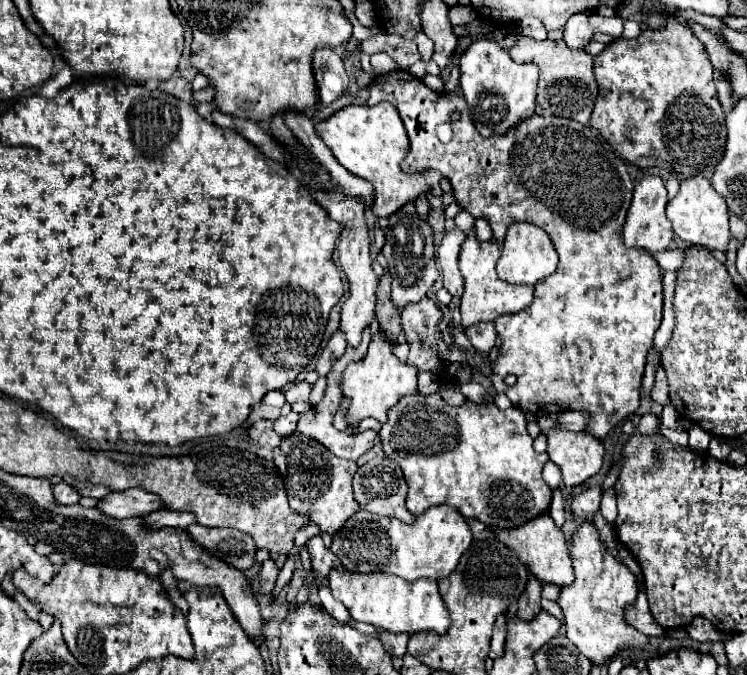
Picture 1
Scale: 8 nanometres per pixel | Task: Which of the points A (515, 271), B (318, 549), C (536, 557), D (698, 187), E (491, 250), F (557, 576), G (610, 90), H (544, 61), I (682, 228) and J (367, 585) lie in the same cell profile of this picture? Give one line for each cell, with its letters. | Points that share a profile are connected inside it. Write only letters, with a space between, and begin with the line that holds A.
A
B
C F
D I
E
G
H
J

